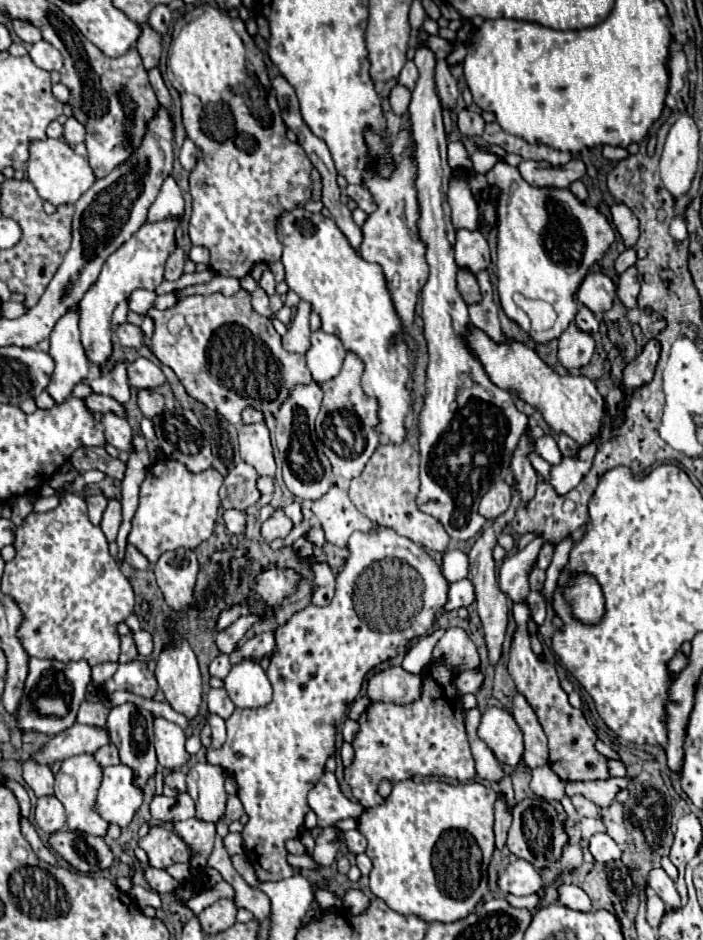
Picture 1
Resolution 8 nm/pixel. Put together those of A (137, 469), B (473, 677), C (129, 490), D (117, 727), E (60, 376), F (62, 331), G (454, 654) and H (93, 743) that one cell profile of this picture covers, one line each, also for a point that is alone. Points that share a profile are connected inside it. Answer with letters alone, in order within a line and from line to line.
A C
B
D
E F
G
H

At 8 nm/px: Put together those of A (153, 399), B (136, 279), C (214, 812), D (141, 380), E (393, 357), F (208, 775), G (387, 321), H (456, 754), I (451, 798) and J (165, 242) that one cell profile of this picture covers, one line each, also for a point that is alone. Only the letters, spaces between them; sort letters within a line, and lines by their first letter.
A
B J
C F
D
E G
H
I

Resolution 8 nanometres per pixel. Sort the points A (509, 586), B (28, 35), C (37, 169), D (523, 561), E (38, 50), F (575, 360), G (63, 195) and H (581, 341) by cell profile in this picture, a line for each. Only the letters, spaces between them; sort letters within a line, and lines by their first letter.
A D
B
C G
E
F H

